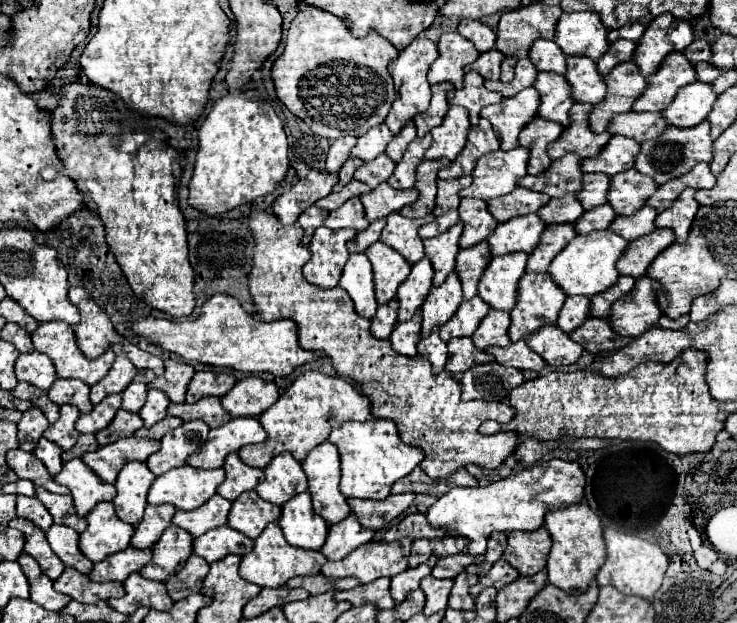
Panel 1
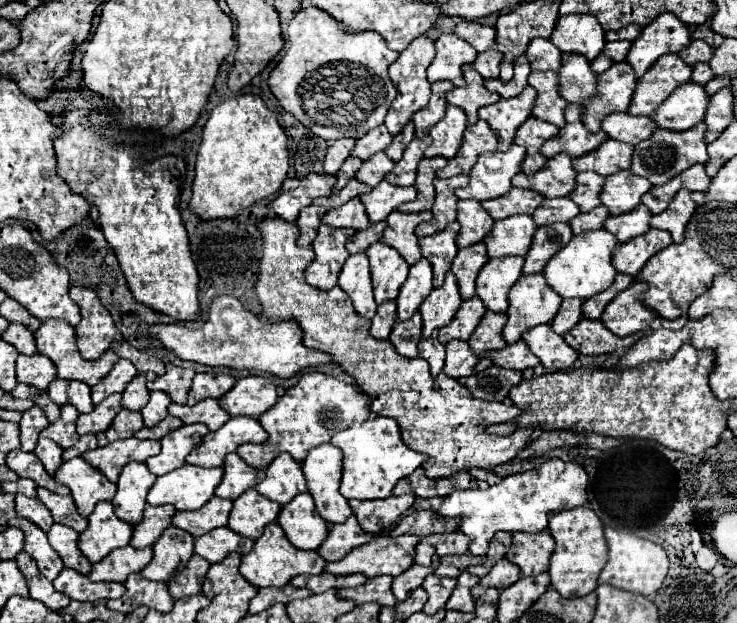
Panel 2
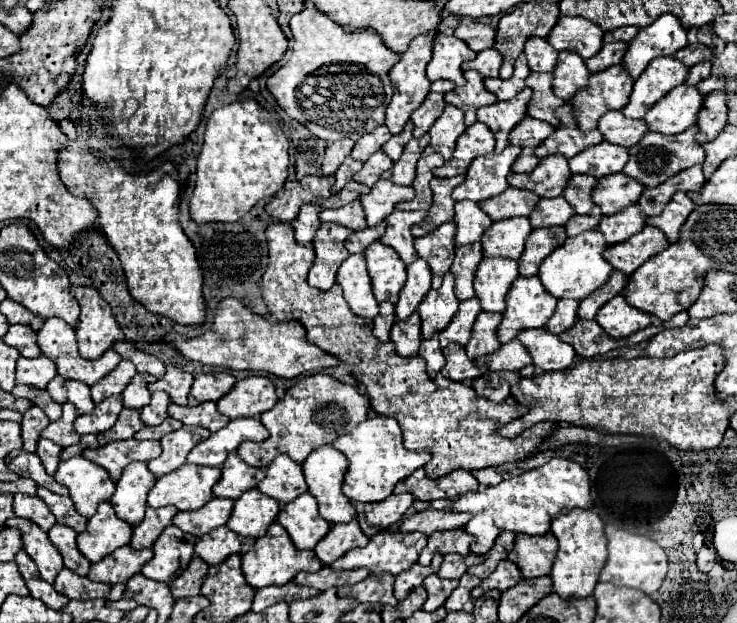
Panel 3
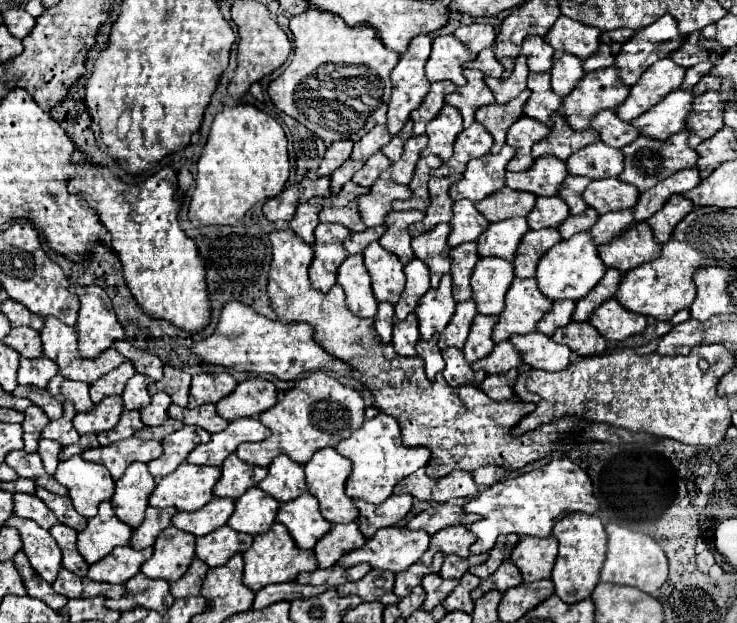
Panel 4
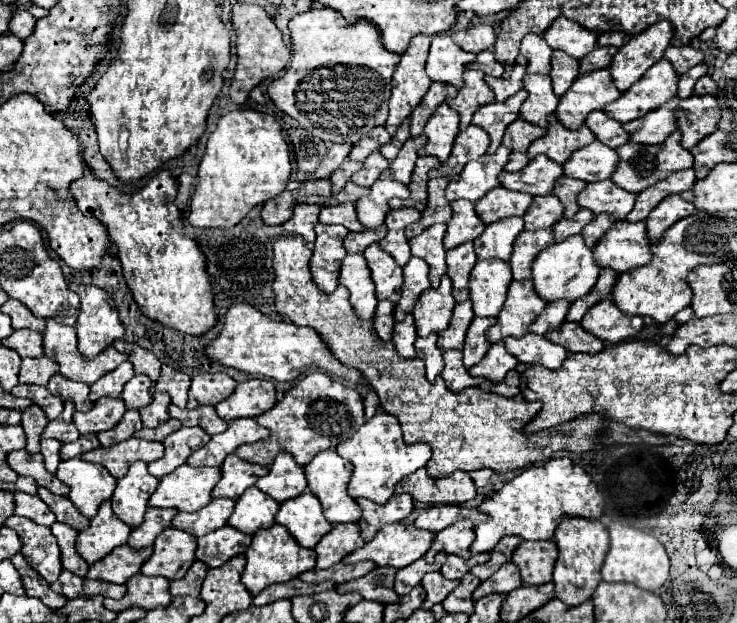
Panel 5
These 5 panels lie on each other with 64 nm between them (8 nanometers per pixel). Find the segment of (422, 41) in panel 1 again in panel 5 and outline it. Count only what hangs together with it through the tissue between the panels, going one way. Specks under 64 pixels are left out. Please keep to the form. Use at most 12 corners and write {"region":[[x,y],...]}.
{"region":[[418,34],[392,76],[386,130],[396,134],[432,80],[430,36]]}

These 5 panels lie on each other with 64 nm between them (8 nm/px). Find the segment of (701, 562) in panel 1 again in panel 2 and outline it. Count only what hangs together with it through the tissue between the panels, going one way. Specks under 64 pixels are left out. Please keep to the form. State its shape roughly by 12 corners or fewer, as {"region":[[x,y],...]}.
{"region":[[702,546],[696,552],[698,568],[710,572],[718,562],[716,550]]}

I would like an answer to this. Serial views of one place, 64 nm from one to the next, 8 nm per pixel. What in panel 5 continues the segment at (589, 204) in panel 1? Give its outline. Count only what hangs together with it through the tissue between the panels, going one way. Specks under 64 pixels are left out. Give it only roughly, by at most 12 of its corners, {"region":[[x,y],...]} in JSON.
{"region":[[568,176],[556,180],[552,194],[562,202],[566,218],[580,210],[578,192],[586,182]]}

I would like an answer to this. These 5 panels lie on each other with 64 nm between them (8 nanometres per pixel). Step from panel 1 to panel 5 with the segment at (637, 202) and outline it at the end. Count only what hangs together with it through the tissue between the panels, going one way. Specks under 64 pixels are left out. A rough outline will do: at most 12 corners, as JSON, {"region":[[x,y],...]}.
{"region":[[612,180],[592,182],[578,194],[580,208],[624,220],[636,194]]}

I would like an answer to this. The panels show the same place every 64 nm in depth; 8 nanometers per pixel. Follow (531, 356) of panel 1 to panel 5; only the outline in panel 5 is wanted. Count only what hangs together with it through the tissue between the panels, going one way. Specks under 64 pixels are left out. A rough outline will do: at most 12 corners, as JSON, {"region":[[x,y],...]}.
{"region":[[504,344],[490,346],[486,356],[468,372],[492,384],[504,380],[518,360]]}

